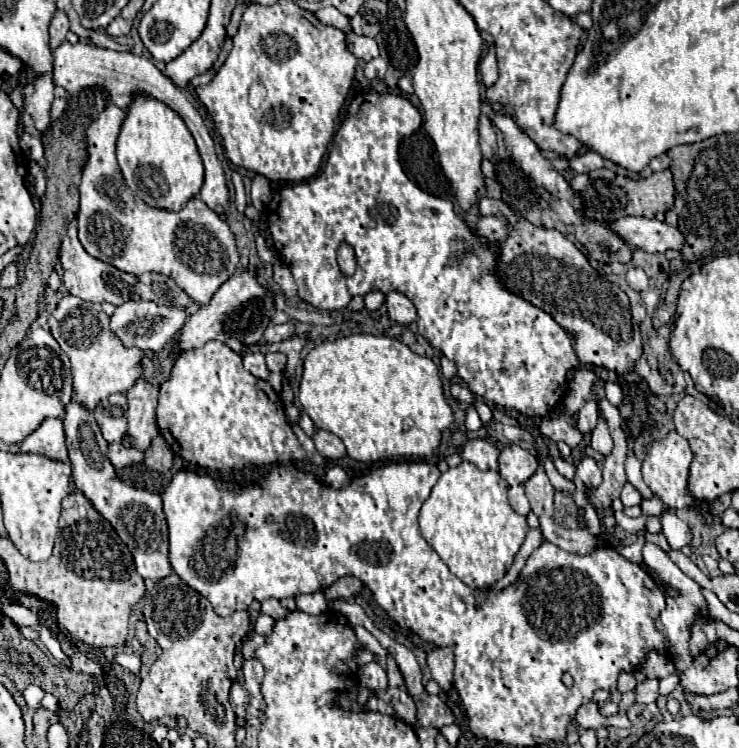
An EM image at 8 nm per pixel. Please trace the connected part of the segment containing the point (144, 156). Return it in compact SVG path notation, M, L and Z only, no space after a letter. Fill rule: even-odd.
M144 93L132 97L132 105L128 105L120 129L116 157L126 185L152 207L180 211L188 199L200 193L204 167L196 143L192 141L192 133L188 133L188 127L180 121L176 111L154 97L144 97Z

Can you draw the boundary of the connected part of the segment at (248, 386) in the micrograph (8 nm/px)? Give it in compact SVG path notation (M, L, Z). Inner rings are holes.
M208 341L202 349L184 351L168 381L160 385L156 421L160 435L168 445L188 463L200 465L210 471L242 469L244 465L272 465L304 459L304 447L292 433L292 427L284 413L284 403L268 381L256 379L242 367L242 357L228 349L222 341Z

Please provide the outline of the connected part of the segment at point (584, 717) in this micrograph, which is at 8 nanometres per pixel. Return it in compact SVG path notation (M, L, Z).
M588 701L584 703L578 711L576 711L576 723L582 729L600 729L600 727L619 727L628 728L631 725L626 715L612 715L612 717L604 717L600 713L600 707L596 701Z

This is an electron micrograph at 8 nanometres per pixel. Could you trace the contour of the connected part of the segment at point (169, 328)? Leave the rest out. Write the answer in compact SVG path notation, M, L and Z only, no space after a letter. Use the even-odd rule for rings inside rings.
M132 299L116 307L114 315L110 317L110 329L124 341L126 347L138 347L142 351L150 349L154 353L160 353L160 349L164 349L182 329L184 321L186 321L186 309L174 305L156 305L154 301L144 299Z

